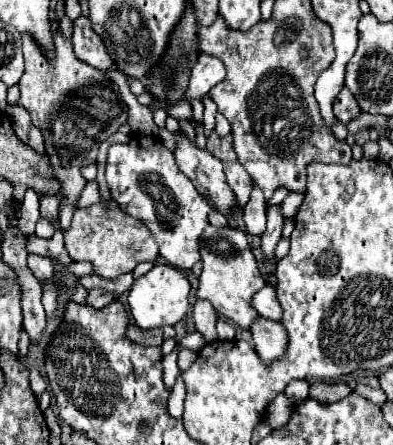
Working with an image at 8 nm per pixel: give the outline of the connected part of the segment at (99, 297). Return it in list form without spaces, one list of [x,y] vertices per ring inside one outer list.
[[[93,288],[93,290],[87,290],[87,304],[101,310],[105,306],[109,306],[113,302],[113,294],[107,292],[107,290],[101,290],[101,288]]]

